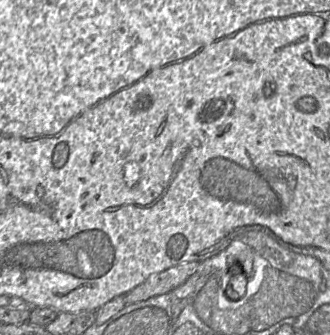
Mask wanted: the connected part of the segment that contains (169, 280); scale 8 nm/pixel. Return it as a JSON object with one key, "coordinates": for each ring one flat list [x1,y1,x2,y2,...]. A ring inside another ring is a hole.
{"coordinates":[[181,263,160,273,151,275,142,284,125,295,126,305,166,294,184,284,198,269,200,263]]}

